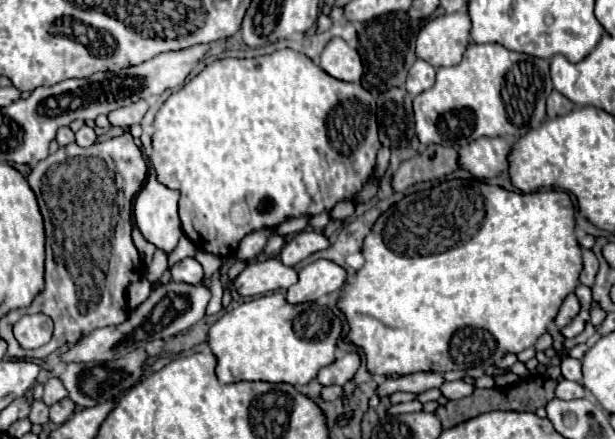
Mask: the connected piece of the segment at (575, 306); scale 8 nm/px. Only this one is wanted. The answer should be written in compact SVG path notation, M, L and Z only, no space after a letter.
M571 293L565 301L563 301L563 305L561 305L561 309L559 309L559 313L557 313L557 317L555 317L555 323L557 323L557 327L565 327L577 313L579 313L579 309L581 309L581 305L579 305L579 299Z

